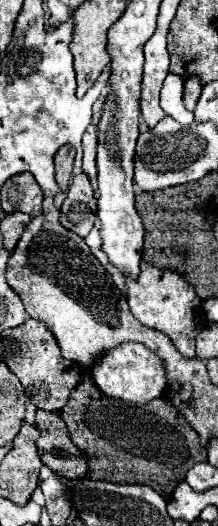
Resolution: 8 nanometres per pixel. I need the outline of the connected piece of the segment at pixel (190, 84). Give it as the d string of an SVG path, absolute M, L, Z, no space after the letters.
M190 77L186 79L186 85L184 85L184 105L188 111L194 111L198 99L200 99L200 93L202 93L202 83L200 83L200 77Z

